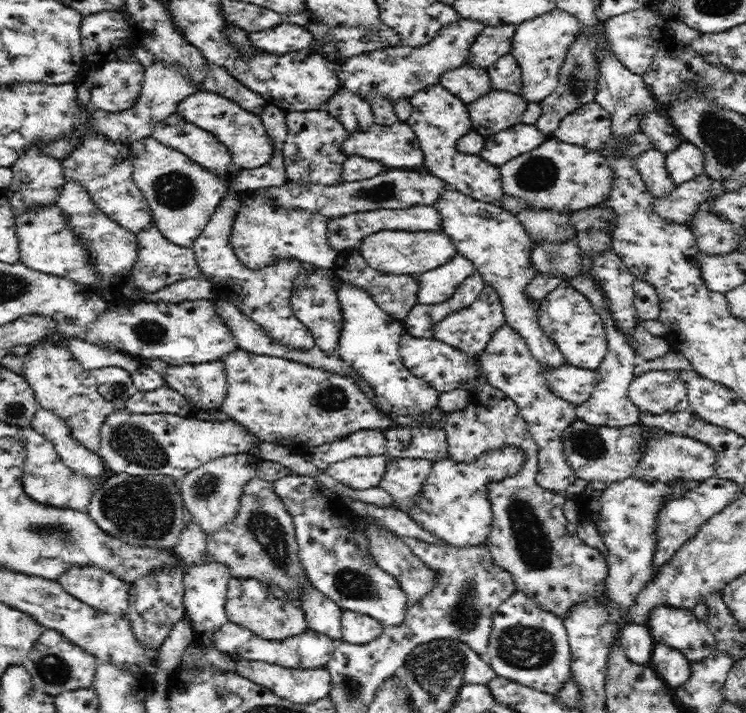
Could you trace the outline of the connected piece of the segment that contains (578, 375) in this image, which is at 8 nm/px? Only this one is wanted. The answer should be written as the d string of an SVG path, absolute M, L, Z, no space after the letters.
M566 365L561 370L547 371L554 393L572 404L582 404L594 391L597 376L594 376L593 370Z

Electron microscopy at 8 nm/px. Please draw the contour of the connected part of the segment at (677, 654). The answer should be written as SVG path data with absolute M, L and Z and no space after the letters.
M660 642L654 644L648 666L651 672L664 679L671 689L684 684L690 676L691 664L682 652Z

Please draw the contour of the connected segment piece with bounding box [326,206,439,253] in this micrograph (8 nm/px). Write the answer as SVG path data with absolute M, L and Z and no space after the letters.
M433 206L410 207L404 210L378 209L374 211L355 212L343 217L329 219L326 224L326 241L333 252L340 252L359 244L371 234L381 230L438 230L438 211Z

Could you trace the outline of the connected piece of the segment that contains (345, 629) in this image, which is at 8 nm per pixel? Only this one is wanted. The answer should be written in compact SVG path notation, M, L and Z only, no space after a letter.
M350 610L342 611L342 641L352 644L366 644L378 638L382 631L382 625L371 619L370 616Z

